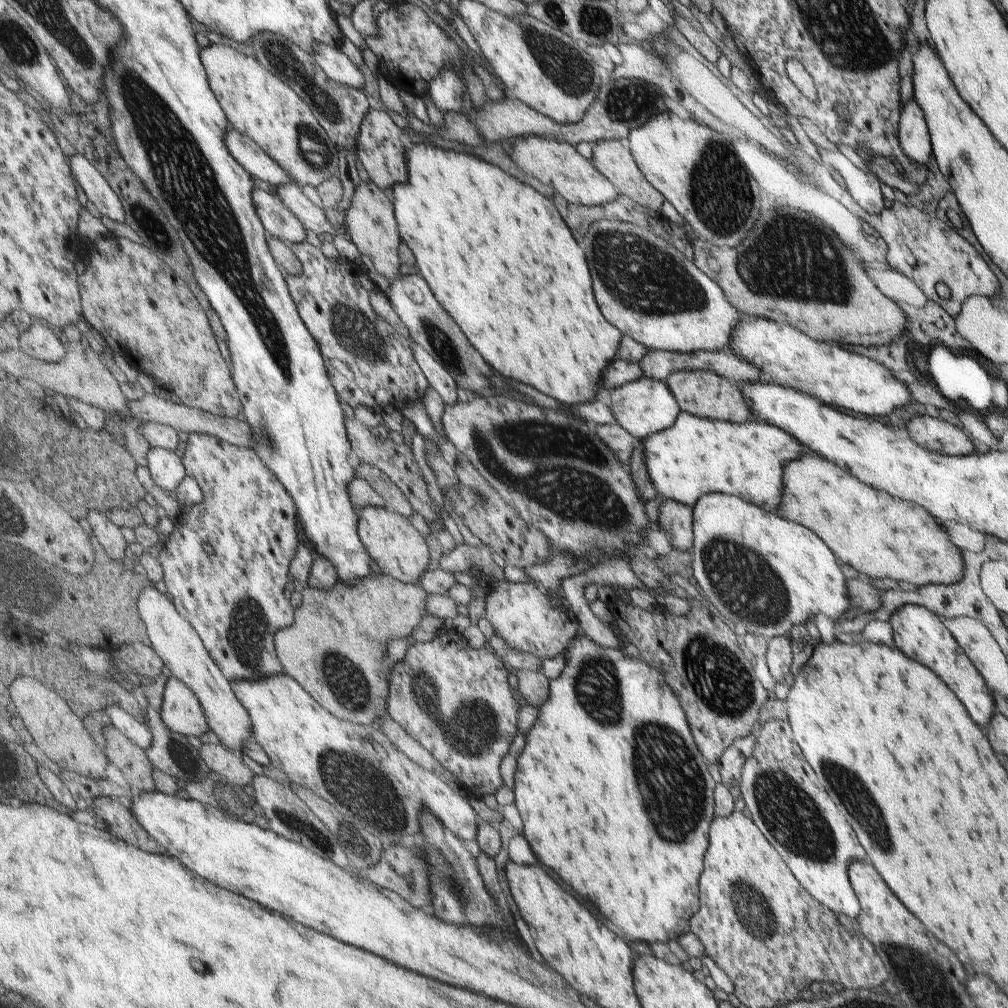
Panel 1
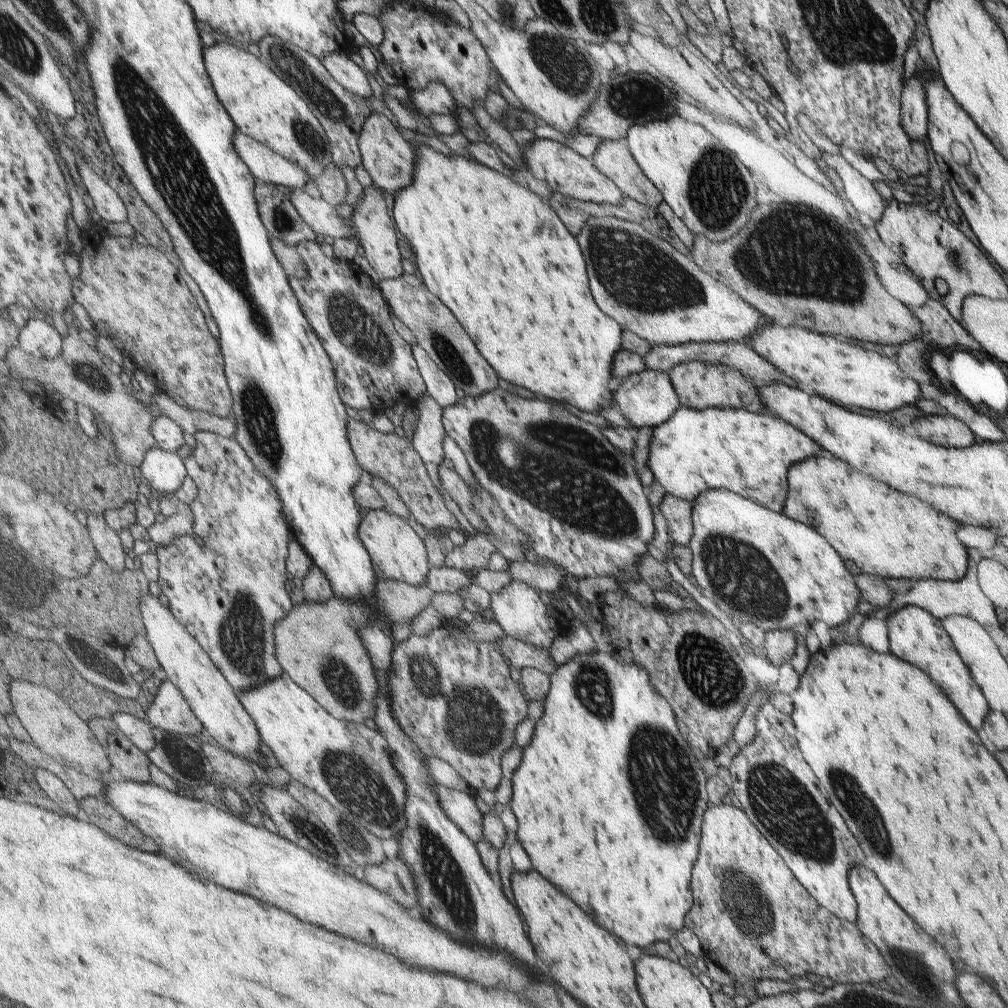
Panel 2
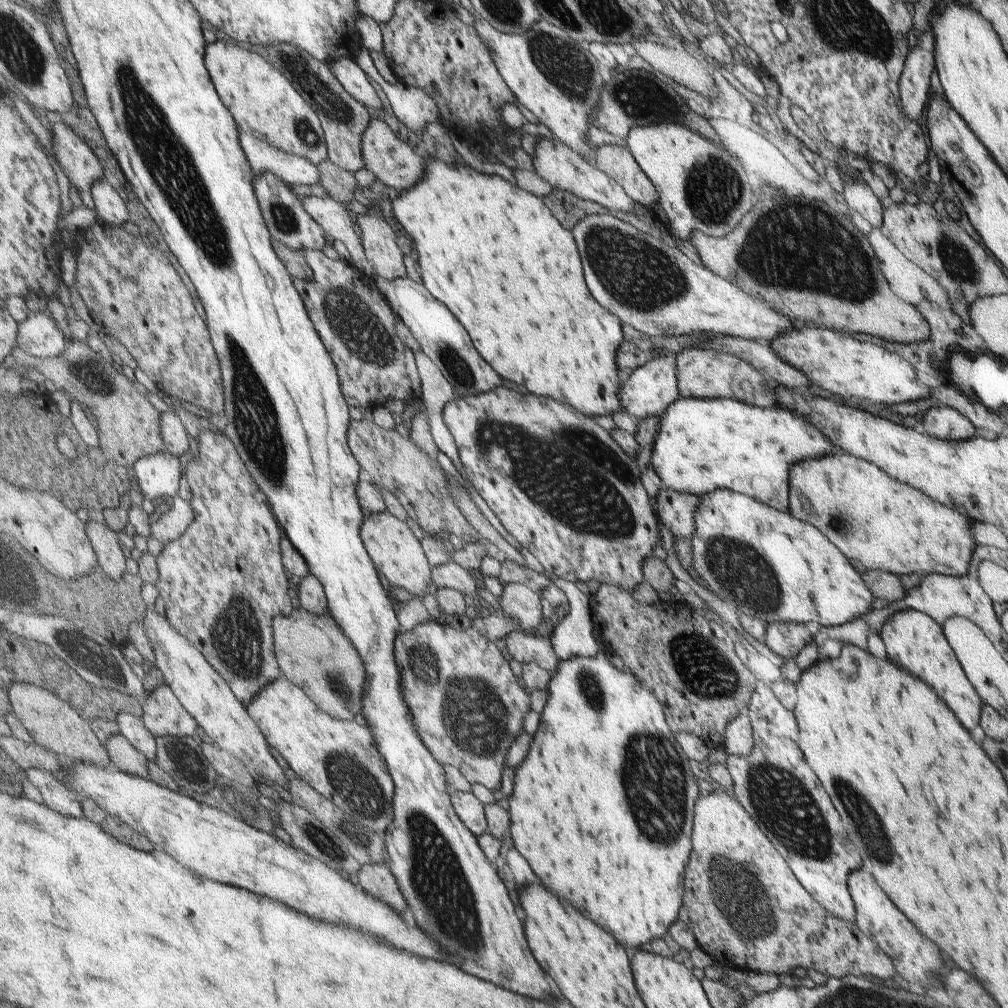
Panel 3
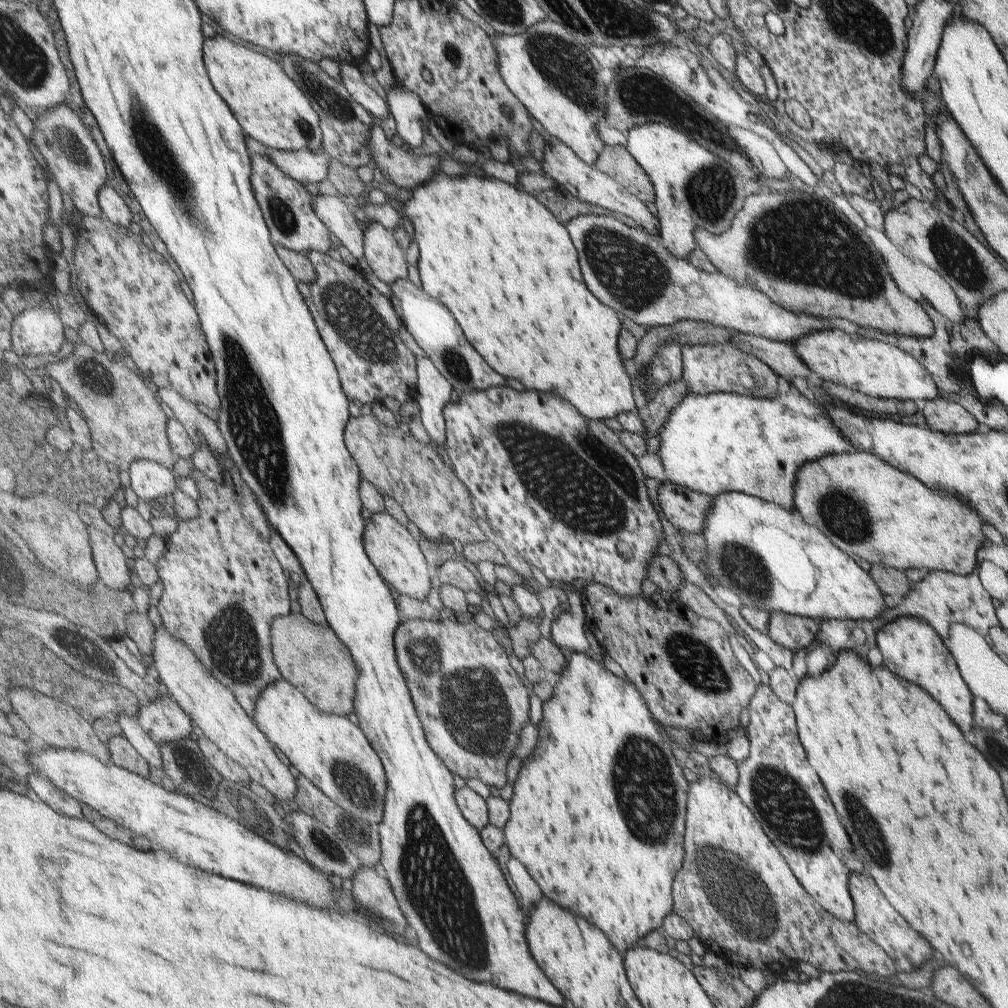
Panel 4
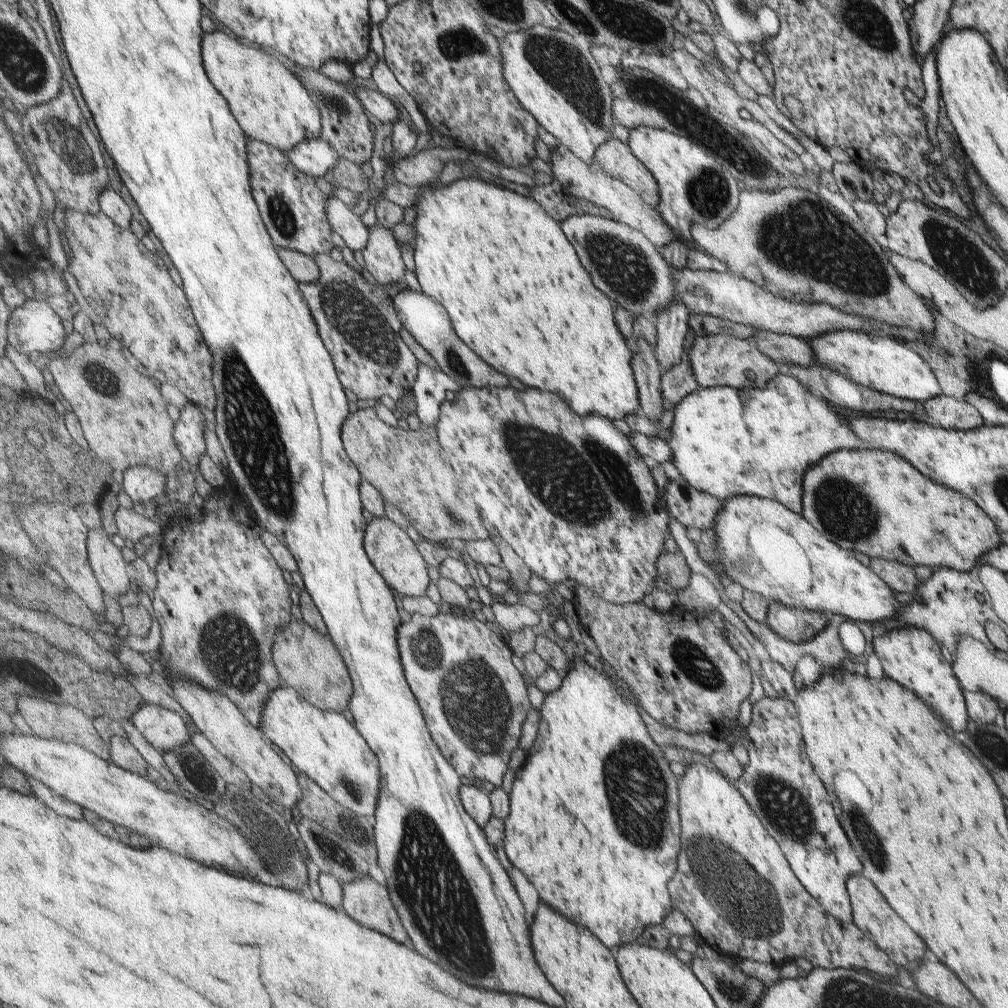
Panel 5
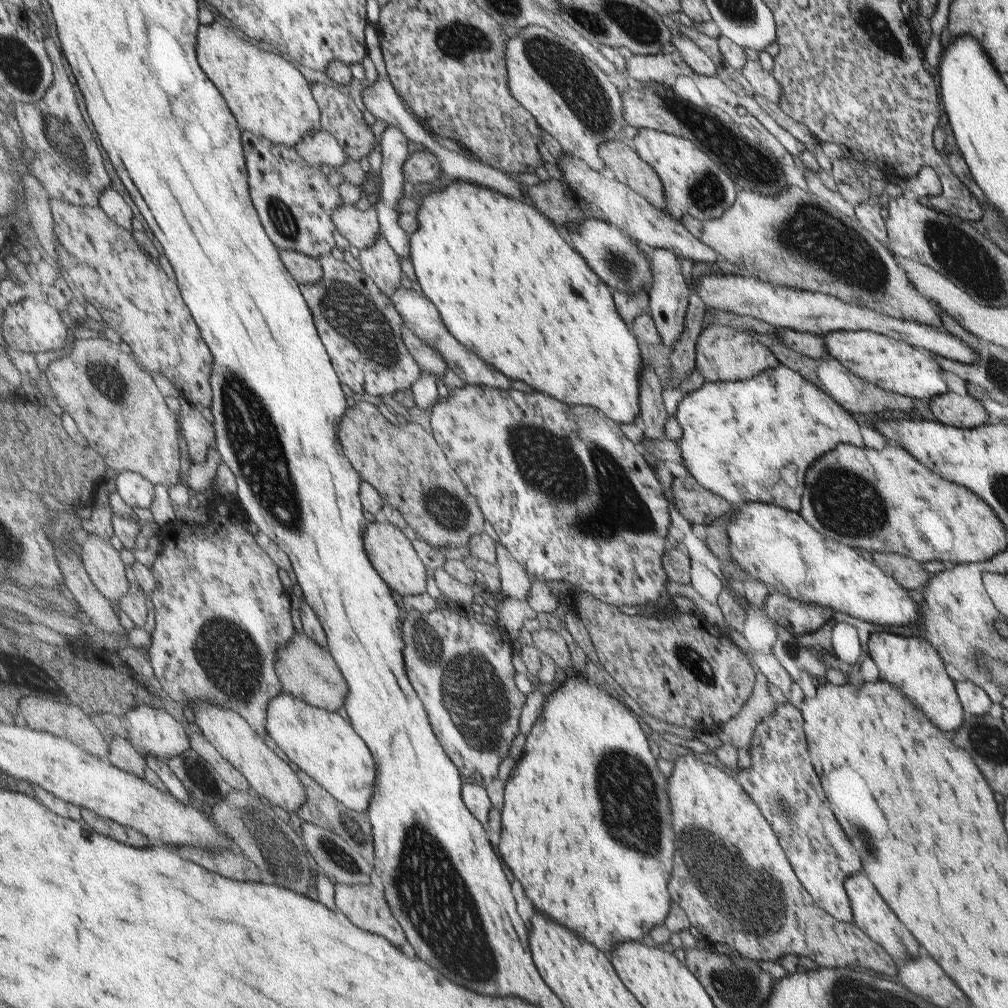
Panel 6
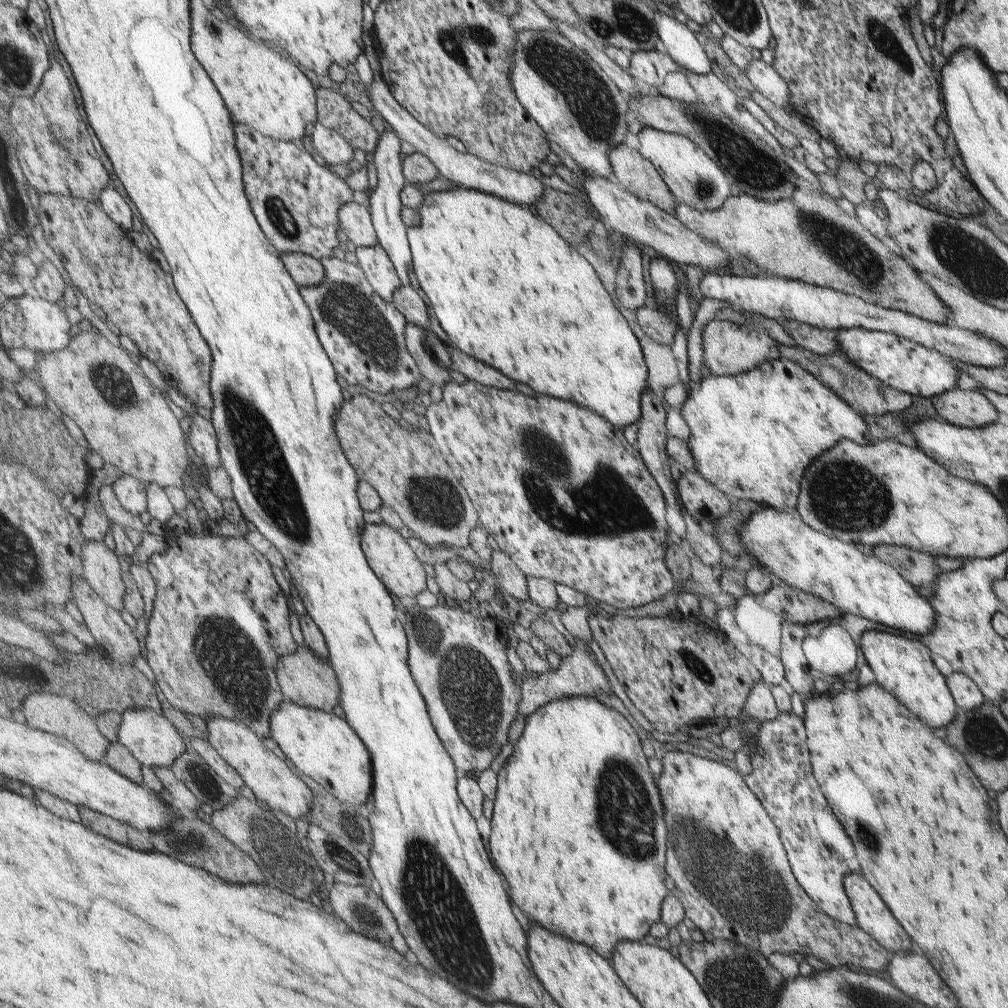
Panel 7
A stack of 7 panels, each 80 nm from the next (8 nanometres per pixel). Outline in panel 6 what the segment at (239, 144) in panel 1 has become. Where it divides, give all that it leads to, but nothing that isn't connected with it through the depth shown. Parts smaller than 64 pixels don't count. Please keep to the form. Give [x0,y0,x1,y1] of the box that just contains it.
[297,131,350,170]

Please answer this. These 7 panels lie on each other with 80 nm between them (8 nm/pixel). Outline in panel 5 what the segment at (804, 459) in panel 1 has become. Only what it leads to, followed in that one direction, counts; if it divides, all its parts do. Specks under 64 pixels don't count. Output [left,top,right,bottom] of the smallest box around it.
[800,449,1001,572]

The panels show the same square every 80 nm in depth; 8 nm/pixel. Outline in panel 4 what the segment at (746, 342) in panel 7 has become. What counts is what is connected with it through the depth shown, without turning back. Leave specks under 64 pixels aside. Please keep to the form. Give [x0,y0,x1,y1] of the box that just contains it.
[680,340,777,399]

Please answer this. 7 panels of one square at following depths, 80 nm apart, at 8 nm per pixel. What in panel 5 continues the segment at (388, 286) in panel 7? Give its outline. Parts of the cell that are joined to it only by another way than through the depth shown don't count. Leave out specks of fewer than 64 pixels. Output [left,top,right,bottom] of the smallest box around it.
[362,222,408,285]

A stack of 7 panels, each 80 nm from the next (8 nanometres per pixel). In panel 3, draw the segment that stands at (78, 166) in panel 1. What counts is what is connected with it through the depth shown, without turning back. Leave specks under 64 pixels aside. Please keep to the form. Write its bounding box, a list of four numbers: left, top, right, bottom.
[93,179,130,226]

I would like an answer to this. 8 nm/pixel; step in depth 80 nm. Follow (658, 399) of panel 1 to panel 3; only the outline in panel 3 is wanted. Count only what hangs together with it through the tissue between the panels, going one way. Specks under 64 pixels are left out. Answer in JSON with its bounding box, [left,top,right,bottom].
[620,354,679,419]

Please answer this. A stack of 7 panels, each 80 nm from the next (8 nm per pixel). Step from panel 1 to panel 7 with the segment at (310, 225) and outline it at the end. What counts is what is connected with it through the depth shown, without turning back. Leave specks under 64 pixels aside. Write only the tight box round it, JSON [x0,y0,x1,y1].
[340,202,380,247]

